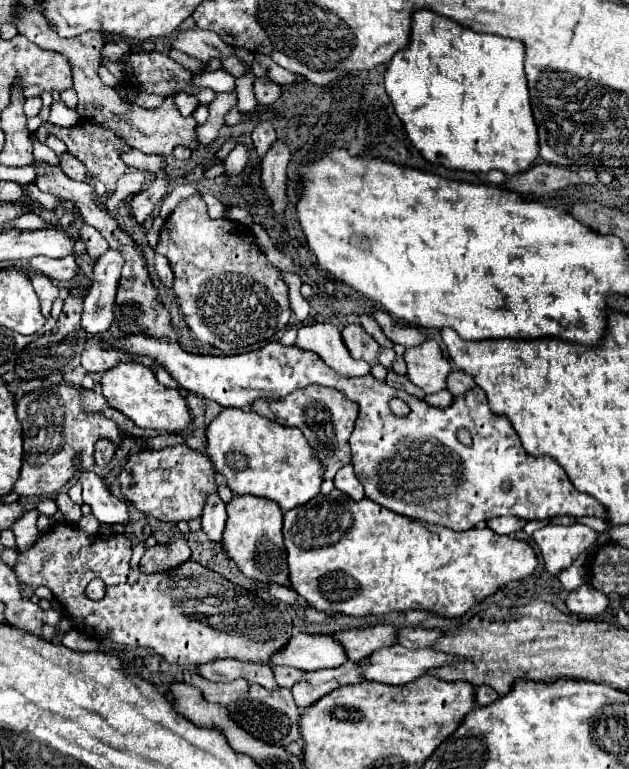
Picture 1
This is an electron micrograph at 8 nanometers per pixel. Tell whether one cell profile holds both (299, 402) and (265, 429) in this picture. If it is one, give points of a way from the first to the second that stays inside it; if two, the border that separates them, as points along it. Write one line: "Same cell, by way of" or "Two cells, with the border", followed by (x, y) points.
Two cells, with the border (250, 409), (265, 418), (269, 418), (269, 420), (283, 424), (283, 426), (298, 428), (309, 441), (312, 449), (316, 449), (317, 456), (319, 457)

